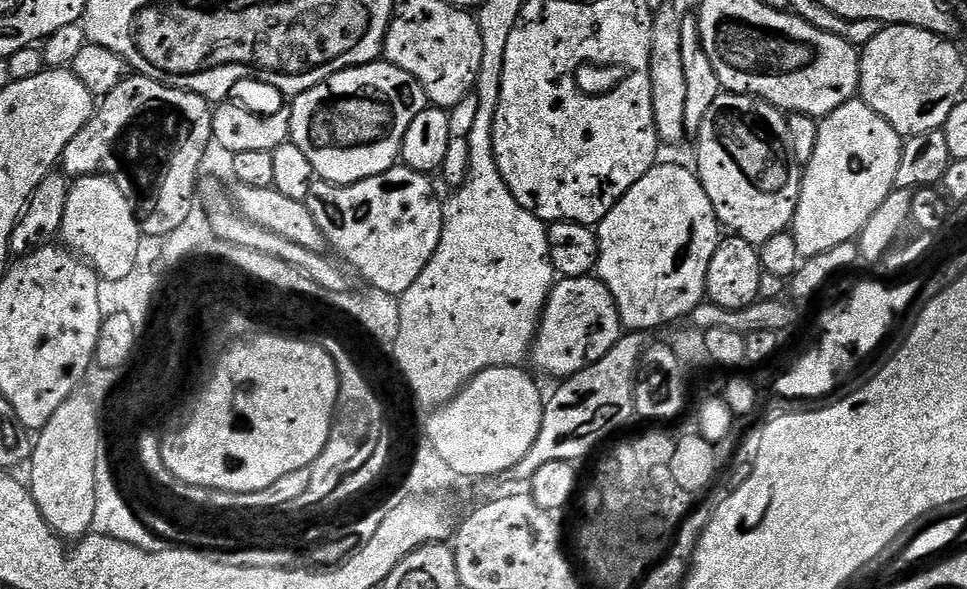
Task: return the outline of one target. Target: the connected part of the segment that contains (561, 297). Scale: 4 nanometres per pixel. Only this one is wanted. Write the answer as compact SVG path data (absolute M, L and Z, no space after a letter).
M595 275L560 278L544 300L544 313L534 341L534 356L544 368L567 378L598 362L620 341L622 325L610 290Z

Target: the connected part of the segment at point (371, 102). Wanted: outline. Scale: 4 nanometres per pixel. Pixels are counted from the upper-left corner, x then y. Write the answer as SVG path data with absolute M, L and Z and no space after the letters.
M387 62L359 64L356 68L347 68L330 78L326 78L318 86L314 86L305 92L299 92L294 97L290 104L290 111L292 113L292 117L290 118L292 135L290 140L291 143L298 146L298 150L302 150L302 154L306 154L306 158L310 158L310 166L314 166L317 177L325 180L327 184L353 184L354 182L362 182L366 178L374 178L386 170L397 167L400 160L400 151L402 150L402 138L406 138L406 130L410 130L410 122L414 122L414 118L418 118L418 114L422 114L422 110L427 107L429 107L429 103L424 93L424 87L413 76L406 74L406 70L402 70L398 66Z

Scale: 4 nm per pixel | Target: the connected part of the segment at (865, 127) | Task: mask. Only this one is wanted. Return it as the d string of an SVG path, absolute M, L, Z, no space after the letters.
M848 100L819 121L818 142L800 177L800 197L790 229L802 258L855 241L874 210L896 188L904 140L863 100Z

